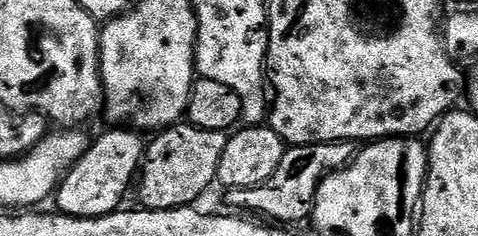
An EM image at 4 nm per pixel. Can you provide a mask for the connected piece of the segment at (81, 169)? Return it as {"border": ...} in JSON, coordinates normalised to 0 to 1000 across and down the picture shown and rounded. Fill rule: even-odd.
{"border":[[[259,538],[236,547],[243,547],[236,564],[218,564],[203,597],[195,593],[176,661],[142,720],[113,822],[115,881],[123,898],[142,919],[211,919],[253,881],[257,852],[251,847],[266,826],[274,784],[278,797],[295,729],[305,597],[293,585],[299,576],[291,559]]]}

